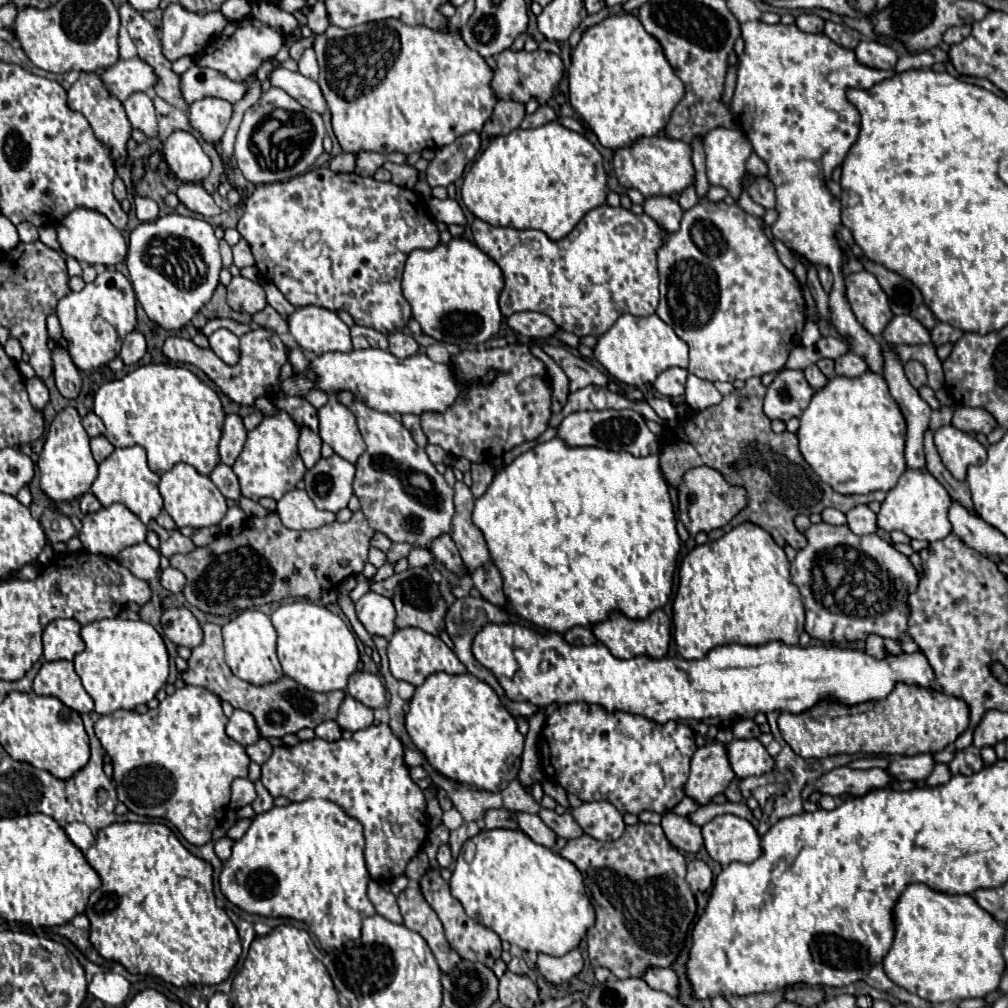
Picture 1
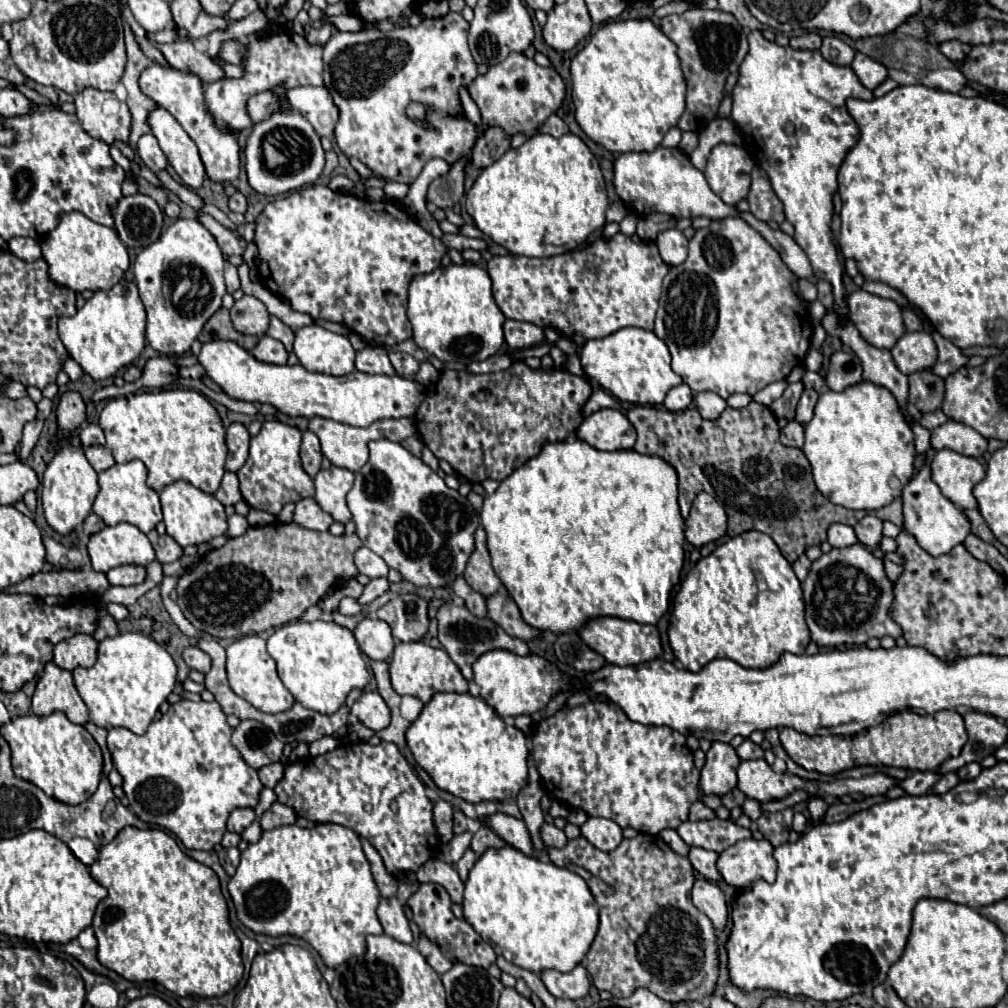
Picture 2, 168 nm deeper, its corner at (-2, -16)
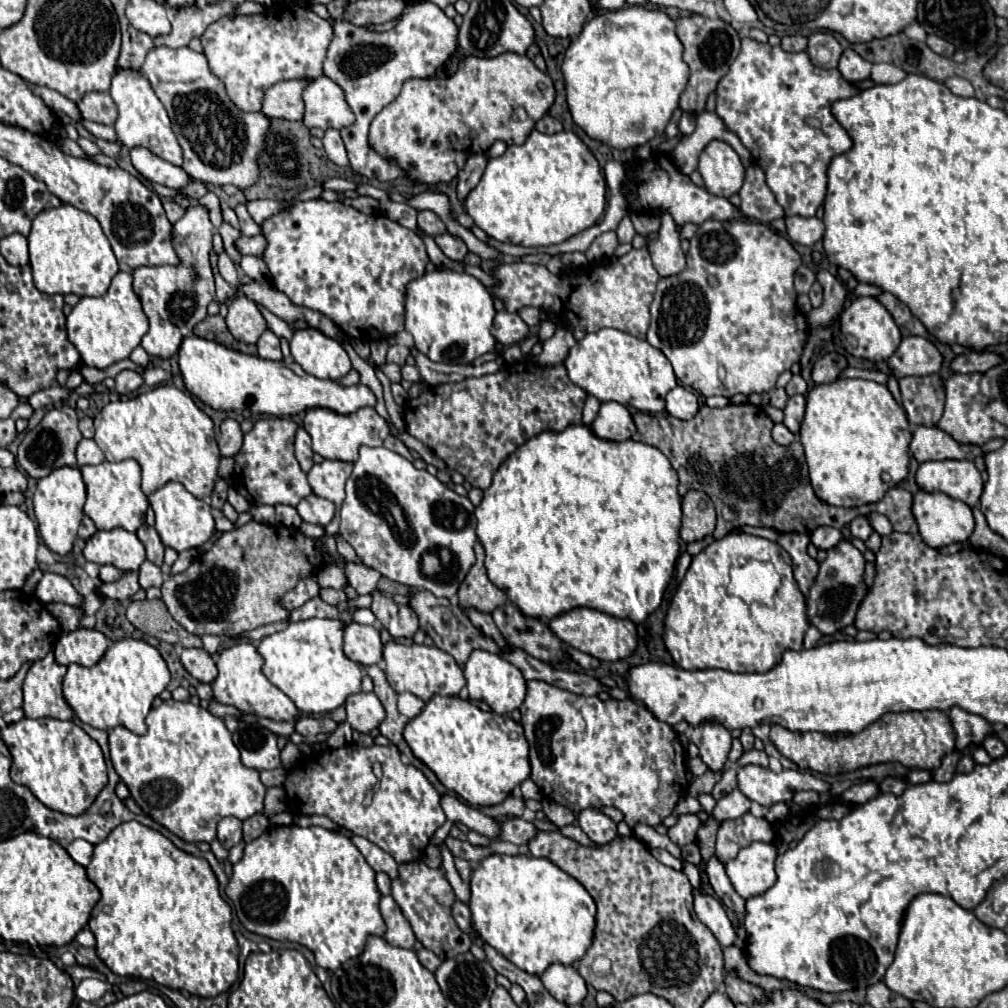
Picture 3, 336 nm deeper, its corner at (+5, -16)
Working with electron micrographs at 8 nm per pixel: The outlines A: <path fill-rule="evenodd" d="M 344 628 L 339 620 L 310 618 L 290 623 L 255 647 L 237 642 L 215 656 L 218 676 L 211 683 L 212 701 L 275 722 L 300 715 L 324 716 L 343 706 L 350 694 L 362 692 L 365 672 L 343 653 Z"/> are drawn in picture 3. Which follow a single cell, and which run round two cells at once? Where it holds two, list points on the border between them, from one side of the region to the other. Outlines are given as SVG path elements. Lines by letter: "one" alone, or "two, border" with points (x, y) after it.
A: two, border (256, 647), (256, 651), (262, 660), (262, 673), (294, 703), (301, 713)

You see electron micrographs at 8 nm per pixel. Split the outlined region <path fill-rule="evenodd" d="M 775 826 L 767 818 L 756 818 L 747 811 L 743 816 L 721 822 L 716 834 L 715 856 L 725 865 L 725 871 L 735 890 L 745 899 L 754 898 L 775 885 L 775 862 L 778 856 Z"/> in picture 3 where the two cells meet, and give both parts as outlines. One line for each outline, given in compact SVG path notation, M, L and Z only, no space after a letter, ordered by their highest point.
M747 811L739 818L721 822L716 834L715 856L726 865L752 842L777 844L777 837L775 826L767 818L756 818Z
M752 842L725 865L735 890L745 899L754 898L775 885L777 844Z

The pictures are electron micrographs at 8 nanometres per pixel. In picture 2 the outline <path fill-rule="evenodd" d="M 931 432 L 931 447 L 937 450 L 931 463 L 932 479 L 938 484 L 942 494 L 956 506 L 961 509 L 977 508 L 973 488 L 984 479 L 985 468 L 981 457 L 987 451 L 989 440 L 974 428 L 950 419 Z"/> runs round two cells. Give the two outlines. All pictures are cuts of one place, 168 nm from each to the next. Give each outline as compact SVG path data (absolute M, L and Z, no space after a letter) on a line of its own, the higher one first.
M949 419L931 432L931 447L937 451L950 449L964 456L981 459L988 448L987 438L978 434L974 428L954 420Z
M950 449L938 450L932 459L931 470L932 479L948 500L961 509L977 508L973 488L985 476L981 459Z

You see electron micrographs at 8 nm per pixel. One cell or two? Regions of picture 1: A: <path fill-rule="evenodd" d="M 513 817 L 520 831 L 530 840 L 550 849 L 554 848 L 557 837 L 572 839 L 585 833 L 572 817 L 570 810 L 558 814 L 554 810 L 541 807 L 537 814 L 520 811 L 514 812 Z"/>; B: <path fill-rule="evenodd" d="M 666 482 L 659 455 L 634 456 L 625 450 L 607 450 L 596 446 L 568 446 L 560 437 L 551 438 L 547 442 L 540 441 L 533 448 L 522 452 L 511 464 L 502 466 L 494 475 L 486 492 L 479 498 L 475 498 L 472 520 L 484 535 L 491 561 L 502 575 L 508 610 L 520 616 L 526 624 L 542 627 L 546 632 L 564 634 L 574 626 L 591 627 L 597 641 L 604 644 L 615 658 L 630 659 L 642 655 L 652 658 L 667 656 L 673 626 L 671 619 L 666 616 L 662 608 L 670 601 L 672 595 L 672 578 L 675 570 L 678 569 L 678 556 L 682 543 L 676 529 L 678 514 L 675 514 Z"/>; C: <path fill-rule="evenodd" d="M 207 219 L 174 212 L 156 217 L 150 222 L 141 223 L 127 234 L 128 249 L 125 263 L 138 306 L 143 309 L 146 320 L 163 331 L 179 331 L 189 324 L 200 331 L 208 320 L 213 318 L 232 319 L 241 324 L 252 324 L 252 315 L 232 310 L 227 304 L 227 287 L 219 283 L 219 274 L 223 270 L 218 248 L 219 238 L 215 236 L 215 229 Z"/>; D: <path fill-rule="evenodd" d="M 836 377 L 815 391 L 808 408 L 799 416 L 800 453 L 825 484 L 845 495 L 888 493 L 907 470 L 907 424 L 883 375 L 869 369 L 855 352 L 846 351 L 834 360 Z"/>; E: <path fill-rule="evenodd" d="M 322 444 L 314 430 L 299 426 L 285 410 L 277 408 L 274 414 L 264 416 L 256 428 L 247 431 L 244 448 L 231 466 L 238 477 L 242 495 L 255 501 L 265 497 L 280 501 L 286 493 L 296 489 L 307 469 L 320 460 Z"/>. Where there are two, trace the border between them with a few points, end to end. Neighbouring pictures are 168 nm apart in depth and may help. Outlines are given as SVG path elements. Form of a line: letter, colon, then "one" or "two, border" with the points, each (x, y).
A: two, border (537, 813), (555, 833), (556, 837)
B: two, border (661, 609), (654, 609), (642, 618), (632, 618), (614, 609), (602, 621), (591, 627)
C: two, border (219, 283), (209, 300), (194, 315), (190, 323)
D: two, border (869, 369), (855, 377), (837, 375)
E: two, border (301, 426), (298, 432), (296, 447), (306, 469)

